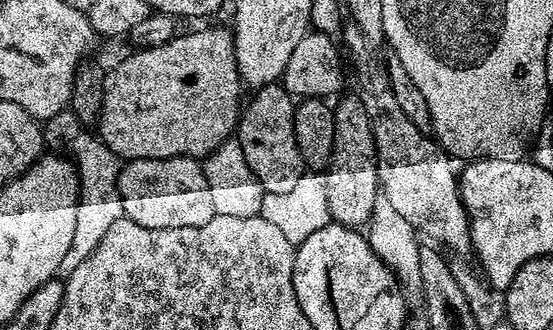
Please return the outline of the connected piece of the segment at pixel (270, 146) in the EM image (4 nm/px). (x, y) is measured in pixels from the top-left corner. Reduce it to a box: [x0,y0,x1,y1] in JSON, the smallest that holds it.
[238,83,306,192]

